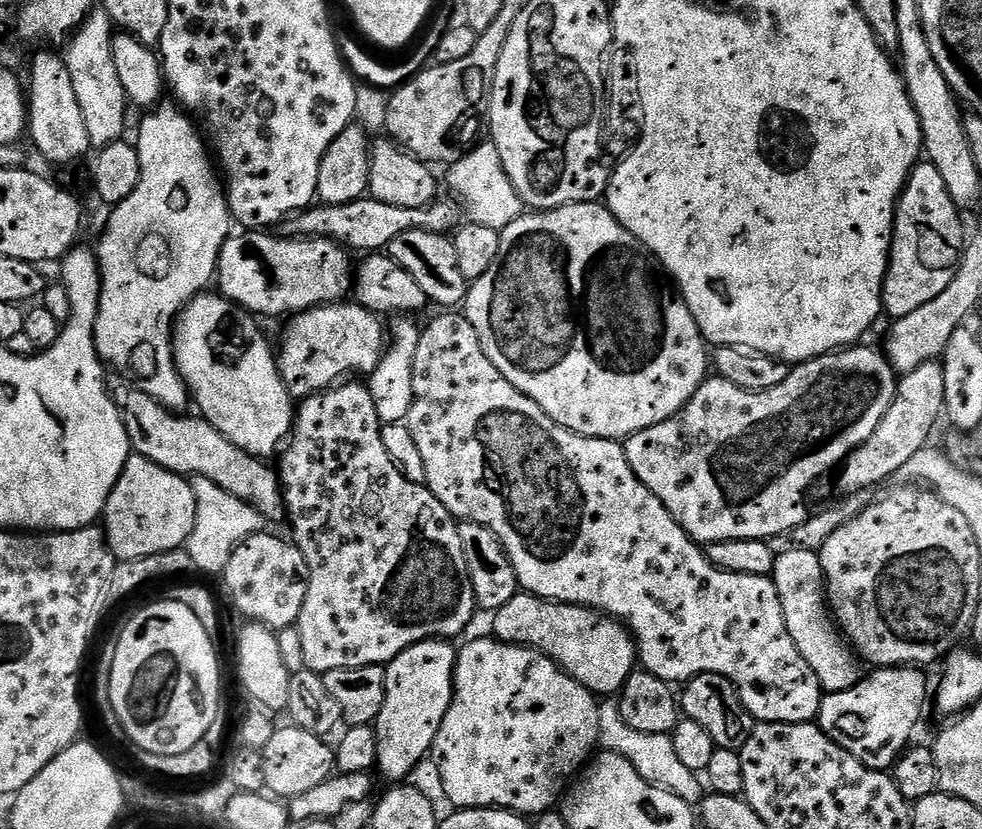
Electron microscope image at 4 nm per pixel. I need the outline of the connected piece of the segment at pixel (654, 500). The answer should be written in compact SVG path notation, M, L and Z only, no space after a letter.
M448 310L445 316L437 318L433 324L424 324L418 338L418 350L414 354L414 398L407 418L410 434L414 434L414 442L422 454L422 462L426 466L424 484L450 510L457 521L465 524L484 524L495 534L498 542L506 550L510 562L514 566L517 585L531 596L543 600L553 600L559 604L577 604L583 608L593 608L620 621L636 642L636 654L641 669L654 678L662 678L667 684L680 686L693 680L703 672L713 672L725 676L736 687L742 706L757 722L769 724L810 724L819 717L822 689L814 670L810 670L810 662L798 654L798 646L794 646L794 638L790 638L790 630L786 626L786 618L782 614L782 602L776 589L776 583L766 576L754 574L734 574L724 572L709 562L705 549L684 533L682 526L662 506L662 502L630 470L630 462L624 453L623 443L619 440L599 440L593 436L579 436L578 433L556 424L526 394L517 390L507 378L486 358L482 346L478 342L478 334L474 326L470 326L467 316L456 310Z

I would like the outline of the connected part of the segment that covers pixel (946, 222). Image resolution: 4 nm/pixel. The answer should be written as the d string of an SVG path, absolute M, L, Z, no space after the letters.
M927 162L917 163L916 167L904 183L904 191L900 194L900 201L896 203L896 221L892 227L892 251L888 254L888 269L884 275L884 306L883 311L889 312L892 320L901 320L906 314L914 314L918 306L926 306L956 276L960 265L960 258L966 243L964 224L960 221L961 209L950 198L950 190L946 190L946 182L942 182L942 174L934 170L934 166Z

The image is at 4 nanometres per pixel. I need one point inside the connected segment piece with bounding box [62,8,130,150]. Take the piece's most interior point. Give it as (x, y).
(90, 60)

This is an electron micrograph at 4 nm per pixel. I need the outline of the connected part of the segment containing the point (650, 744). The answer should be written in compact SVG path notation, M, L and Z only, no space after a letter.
M612 698L605 699L600 706L600 744L609 752L622 754L622 758L626 758L626 762L630 762L630 766L634 766L646 782L662 790L670 790L670 794L678 794L693 806L699 805L705 795L706 788L701 777L678 759L671 735L642 734L642 730L626 726L620 717L620 705Z

